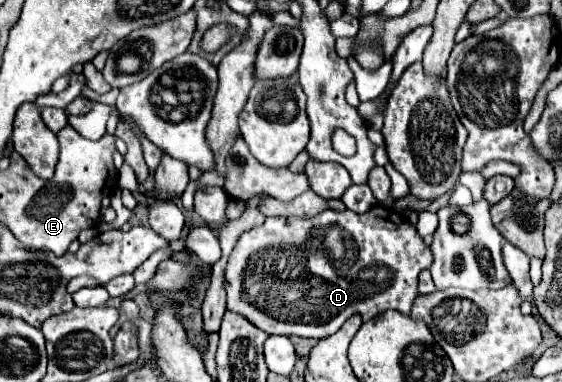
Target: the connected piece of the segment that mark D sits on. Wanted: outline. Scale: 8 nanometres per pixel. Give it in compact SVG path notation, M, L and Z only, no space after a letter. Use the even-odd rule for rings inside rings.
M380 205L366 213L322 211L312 219L298 217L268 217L264 225L246 231L230 255L226 269L228 309L248 317L256 327L270 335L298 335L324 339L336 333L346 319L360 315L368 321L388 309L404 315L410 313L412 301L418 295L418 273L432 265L432 253L422 243L416 227L406 215ZM334 231L340 231L336 237Z

